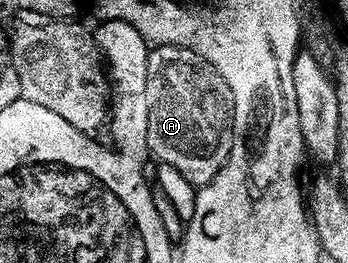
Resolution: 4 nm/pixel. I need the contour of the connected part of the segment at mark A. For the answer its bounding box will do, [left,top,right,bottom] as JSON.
[149,47,238,188]

